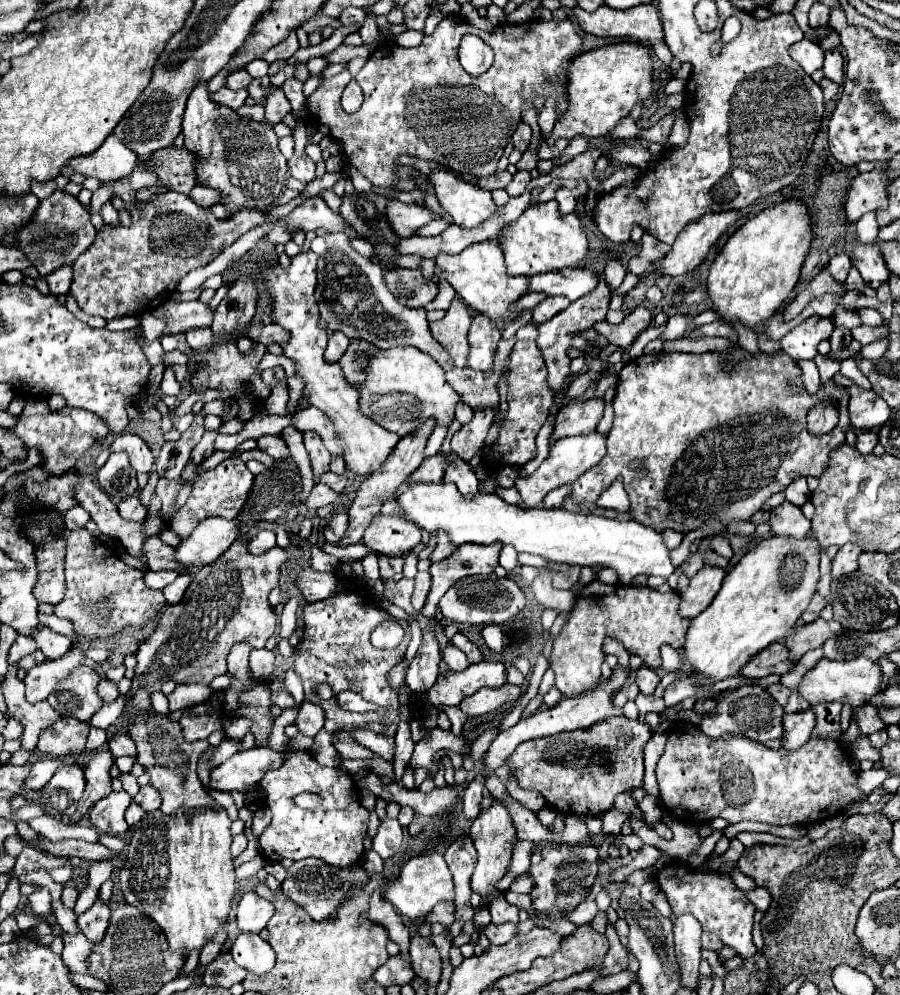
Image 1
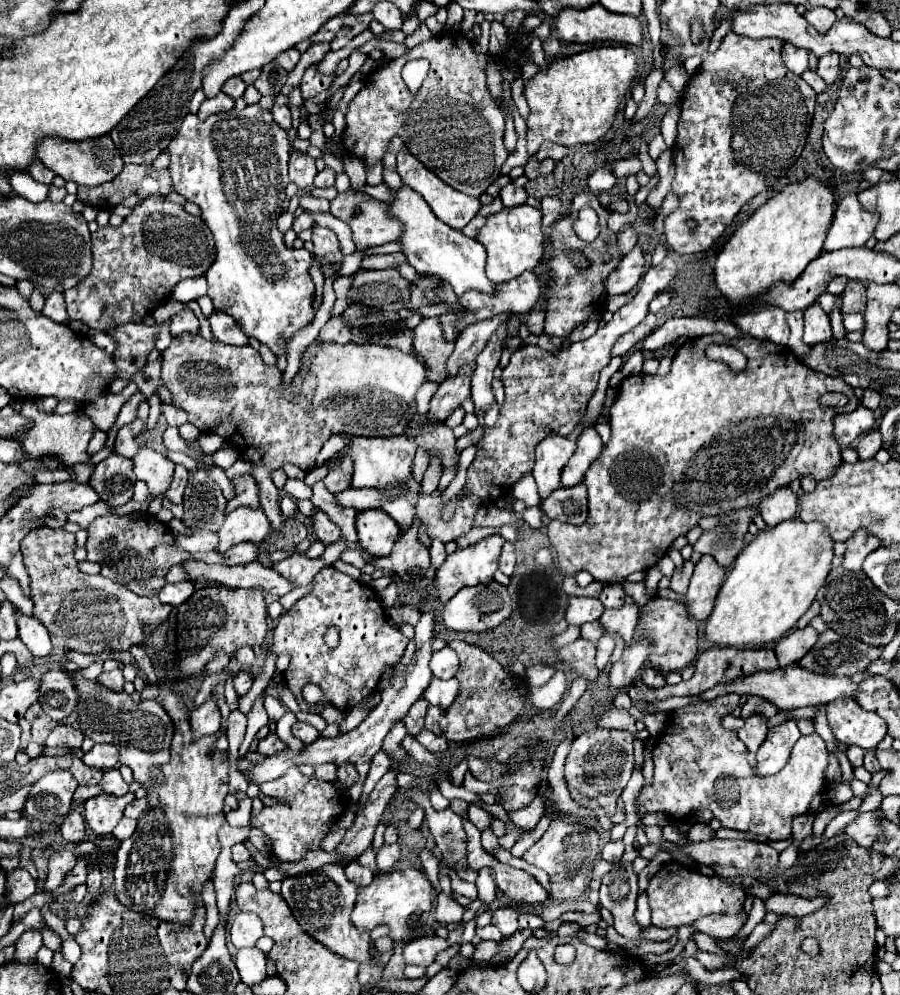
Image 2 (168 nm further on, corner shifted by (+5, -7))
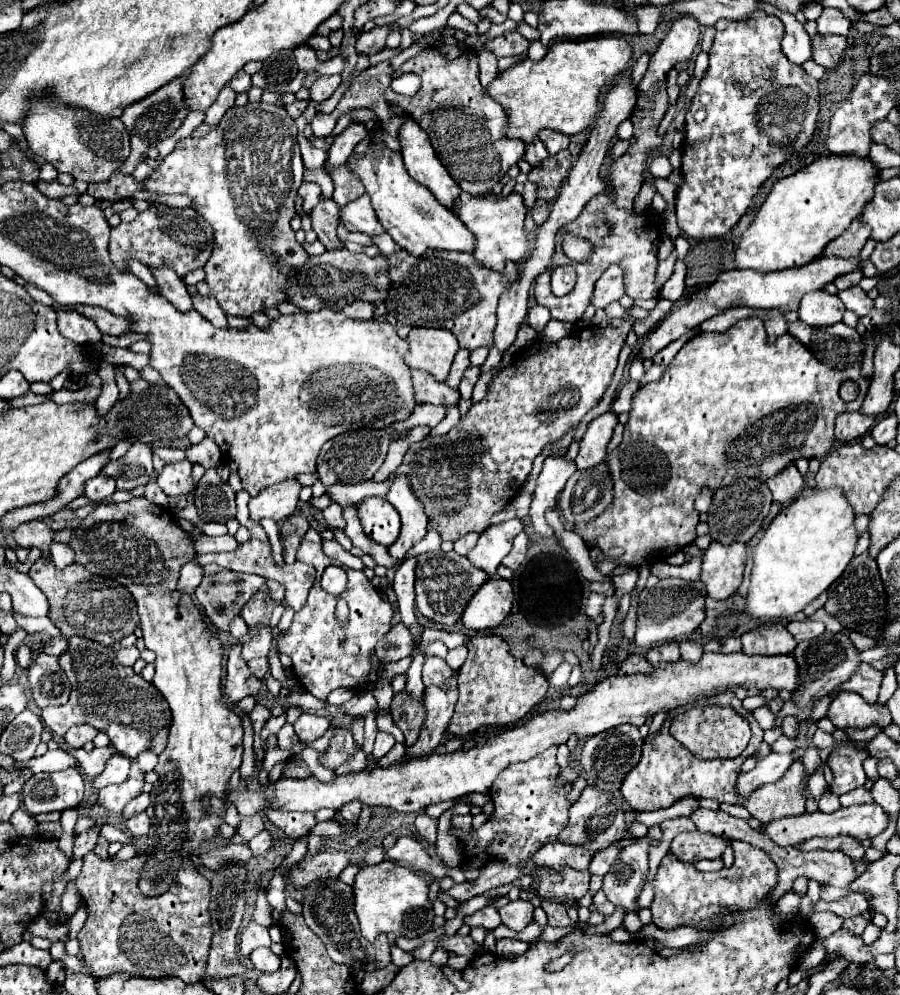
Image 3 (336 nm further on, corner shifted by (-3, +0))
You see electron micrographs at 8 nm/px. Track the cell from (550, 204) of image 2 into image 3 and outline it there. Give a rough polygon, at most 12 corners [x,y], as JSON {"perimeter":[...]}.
{"perimeter":[[537,200],[531,214],[537,226],[549,216],[547,202]]}

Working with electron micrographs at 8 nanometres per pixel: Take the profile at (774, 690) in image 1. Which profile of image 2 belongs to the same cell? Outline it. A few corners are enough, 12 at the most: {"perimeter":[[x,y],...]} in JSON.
{"perimeter":[[757,695],[747,697],[741,717],[761,713],[773,717],[777,707]]}

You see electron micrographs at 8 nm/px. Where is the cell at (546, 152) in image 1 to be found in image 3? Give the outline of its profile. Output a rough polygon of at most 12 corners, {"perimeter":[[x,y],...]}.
{"perimeter":[[555,130],[539,132],[549,154],[569,146],[569,138]]}

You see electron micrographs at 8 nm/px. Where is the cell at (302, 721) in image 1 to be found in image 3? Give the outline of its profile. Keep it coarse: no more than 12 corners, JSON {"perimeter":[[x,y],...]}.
{"perimeter":[[301,714],[293,726],[301,742],[321,738],[325,716]]}

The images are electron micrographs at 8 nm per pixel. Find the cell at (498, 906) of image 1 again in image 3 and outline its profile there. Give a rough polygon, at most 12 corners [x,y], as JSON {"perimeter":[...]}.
{"perimeter":[[525,900],[499,908],[501,922],[521,932],[533,920],[533,904]]}

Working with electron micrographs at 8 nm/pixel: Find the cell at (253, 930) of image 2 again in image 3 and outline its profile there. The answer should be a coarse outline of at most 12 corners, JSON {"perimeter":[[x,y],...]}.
{"perimeter":[[255,922],[239,936],[239,954],[247,958],[259,946],[271,946],[269,930]]}

